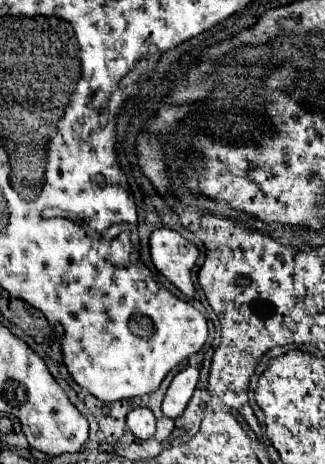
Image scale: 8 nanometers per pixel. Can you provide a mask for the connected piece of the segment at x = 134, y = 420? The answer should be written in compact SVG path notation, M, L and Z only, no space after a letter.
M134 408L128 416L126 416L126 426L128 430L136 436L136 438L150 438L156 430L156 420L150 408Z

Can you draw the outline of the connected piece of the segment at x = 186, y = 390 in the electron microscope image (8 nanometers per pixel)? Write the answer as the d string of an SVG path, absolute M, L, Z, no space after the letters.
M184 368L182 372L178 372L162 400L162 412L168 418L178 418L182 416L182 412L186 410L194 388L198 384L198 370L196 368Z

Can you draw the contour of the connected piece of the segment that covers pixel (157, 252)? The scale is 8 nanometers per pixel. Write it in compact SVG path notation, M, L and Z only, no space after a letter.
M162 226L150 236L150 254L158 272L162 272L182 294L192 298L192 266L196 264L200 250L176 230Z

